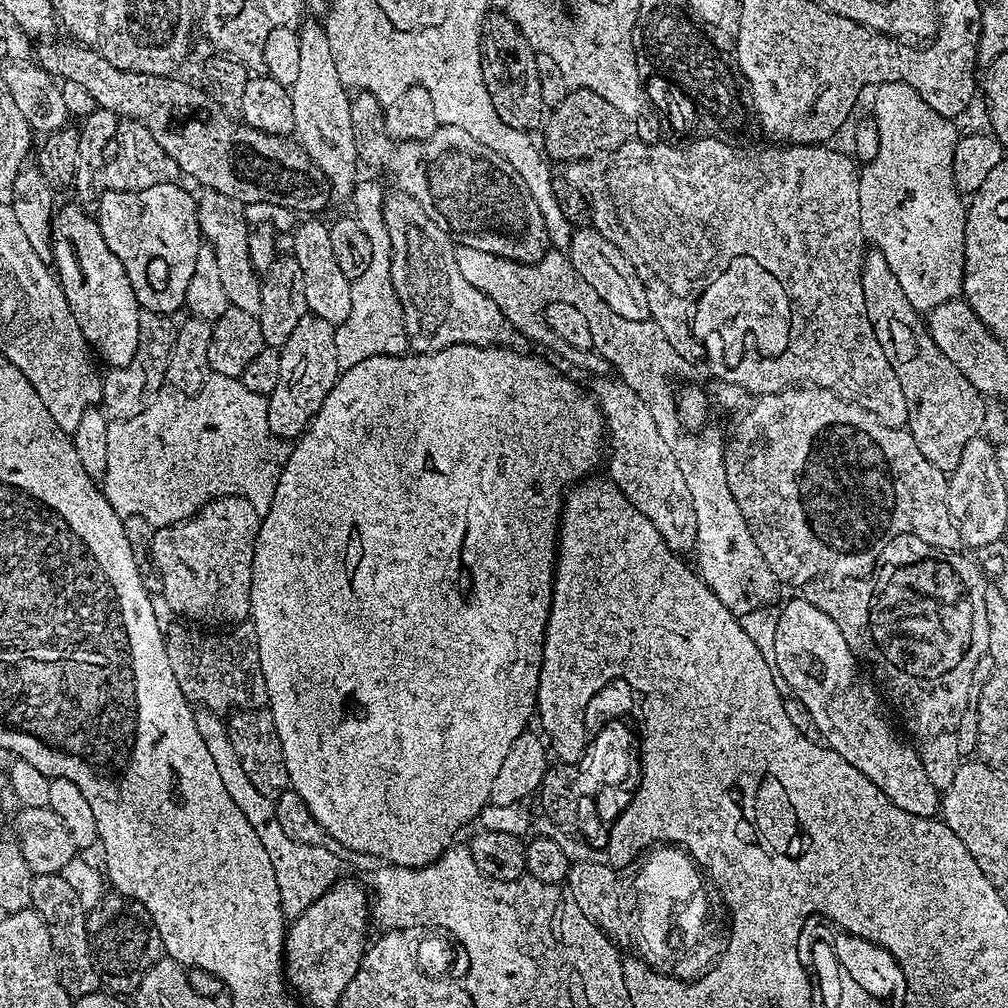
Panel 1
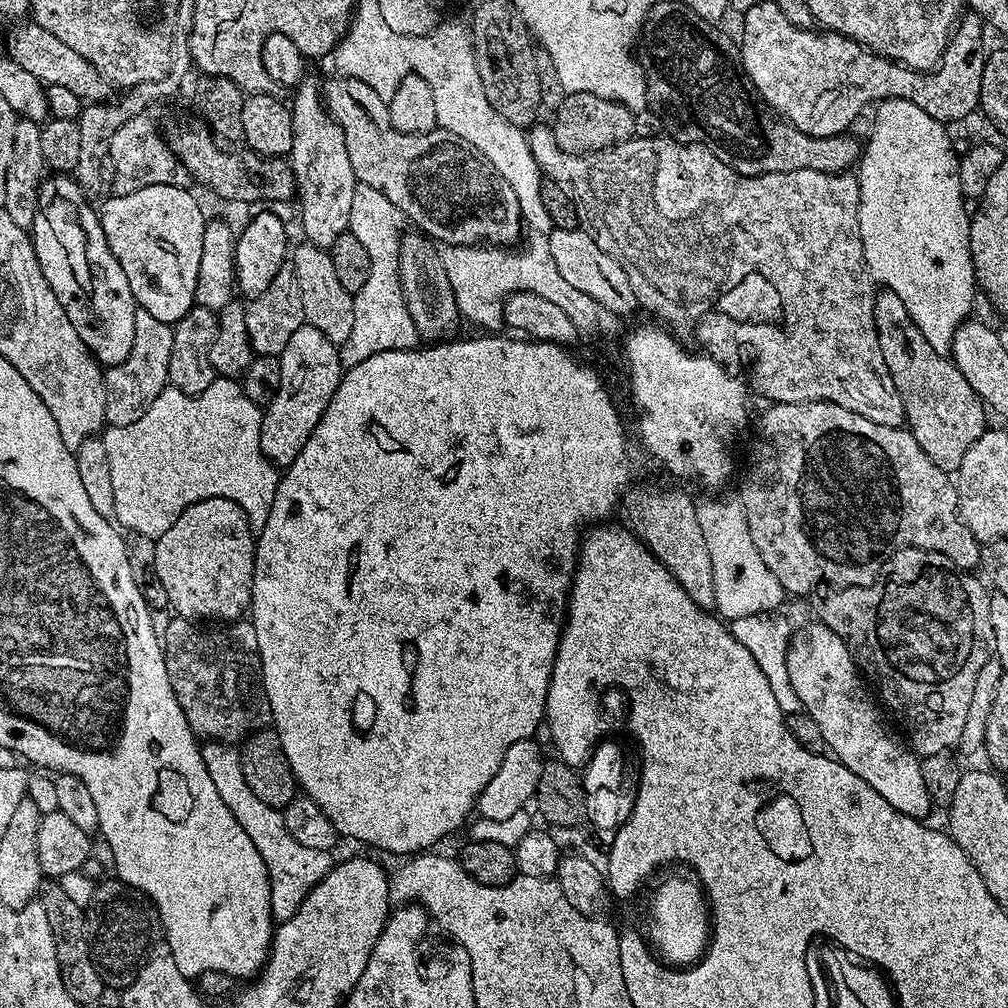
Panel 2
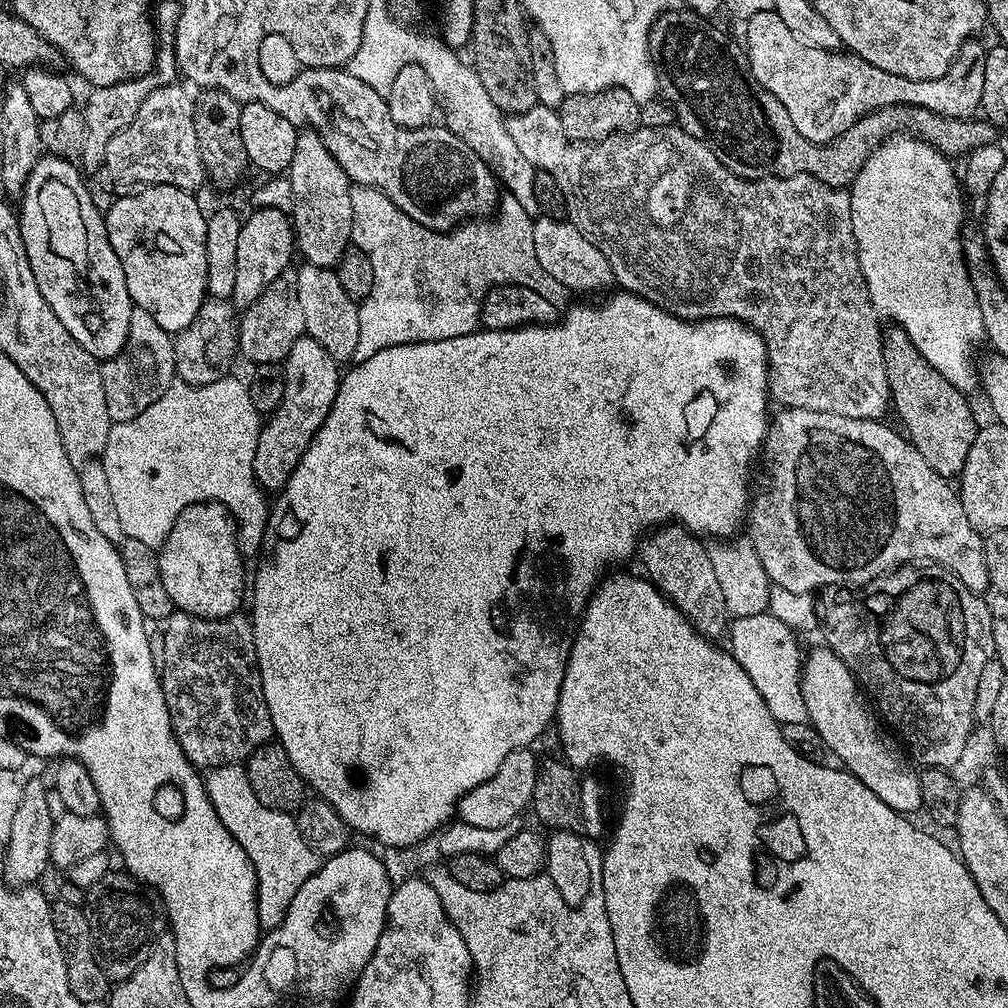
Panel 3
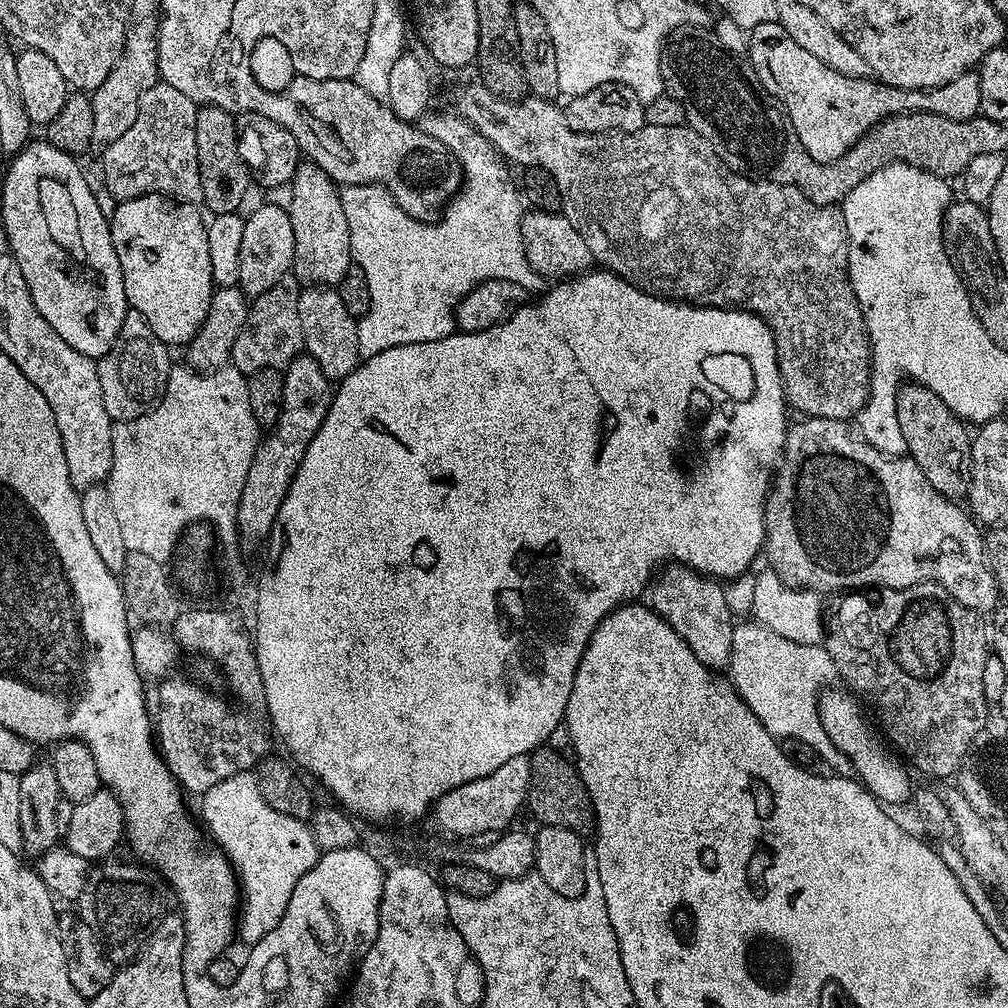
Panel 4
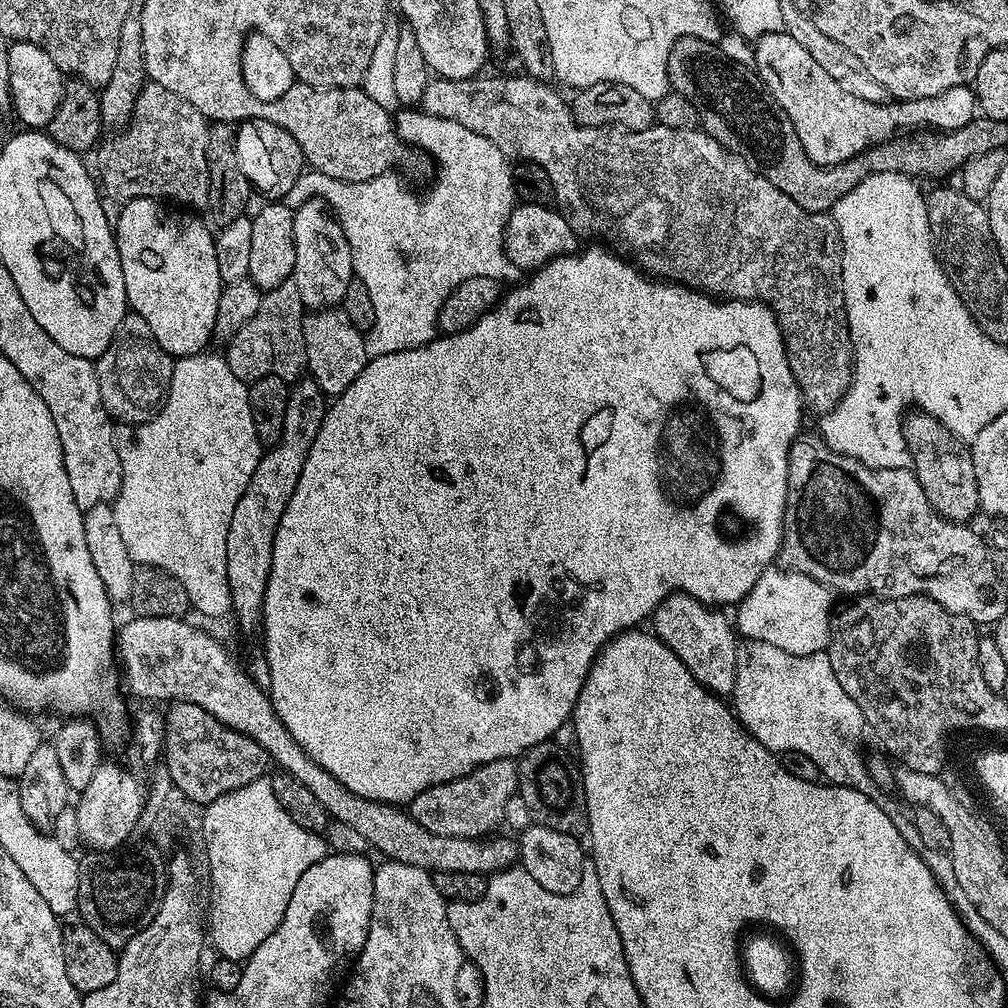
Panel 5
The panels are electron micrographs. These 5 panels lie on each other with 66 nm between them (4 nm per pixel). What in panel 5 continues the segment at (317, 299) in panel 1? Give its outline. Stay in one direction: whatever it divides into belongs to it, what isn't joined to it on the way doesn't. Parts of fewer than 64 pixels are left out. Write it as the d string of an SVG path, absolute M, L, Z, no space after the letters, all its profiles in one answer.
M339 307L312 310L304 318L304 345L306 346L307 375L324 391L325 397L341 396L362 374L370 359L364 345L365 333L350 322L350 318Z

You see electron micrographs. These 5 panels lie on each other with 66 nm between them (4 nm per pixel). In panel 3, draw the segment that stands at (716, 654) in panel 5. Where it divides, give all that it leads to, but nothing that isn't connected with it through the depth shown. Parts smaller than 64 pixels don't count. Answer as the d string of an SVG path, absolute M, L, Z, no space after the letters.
M660 526L641 539L638 545L638 560L644 563L643 571L647 579L676 605L677 610L701 636L720 638L716 636L722 635L723 632L725 635L730 624L726 598L722 598L722 585L714 574L711 551L699 543L703 544L683 527Z

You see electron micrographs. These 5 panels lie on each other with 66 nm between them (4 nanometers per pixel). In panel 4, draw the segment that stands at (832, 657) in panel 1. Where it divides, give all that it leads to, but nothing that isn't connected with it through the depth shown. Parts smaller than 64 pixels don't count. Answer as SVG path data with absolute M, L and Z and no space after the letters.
M847 690L839 691L825 691L820 696L820 721L830 742L834 742L834 746L838 746L838 750L846 754L846 758L852 764L855 779L859 780L868 789L868 793L876 797L881 804L893 806L892 804L904 804L907 800L909 803L914 796L914 783L912 784L911 778L908 777L909 769L905 761L885 743L875 727L872 729L868 725L867 718L860 713L861 701Z

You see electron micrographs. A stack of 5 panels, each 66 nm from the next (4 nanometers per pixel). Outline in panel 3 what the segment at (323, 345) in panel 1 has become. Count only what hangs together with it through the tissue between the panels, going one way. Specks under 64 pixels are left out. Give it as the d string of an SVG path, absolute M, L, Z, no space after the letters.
M307 334L300 336L294 346L290 346L290 354L282 362L284 389L276 410L261 423L258 434L258 446L254 450L254 474L265 493L276 494L286 486L290 474L302 462L302 454L310 446L314 434L326 422L326 414L330 414L330 406L334 406L334 398L338 394L341 365L314 338Z

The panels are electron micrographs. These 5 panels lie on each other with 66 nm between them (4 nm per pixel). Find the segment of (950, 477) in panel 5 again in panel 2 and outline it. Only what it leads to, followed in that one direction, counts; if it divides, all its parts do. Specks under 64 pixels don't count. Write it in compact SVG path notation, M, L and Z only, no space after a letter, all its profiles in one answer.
M880 290L875 293L874 322L878 330L878 346L882 350L882 358L890 370L890 378L894 378L894 386L904 403L904 418L906 427L912 433L912 437L926 450L926 458L930 458L939 469L949 474L959 471L962 458L966 458L966 450L985 432L984 412L986 405L980 399L979 394L971 388L970 383L962 376L952 360L947 355L935 352L926 342L922 330L910 318L906 306L898 294L887 290Z

